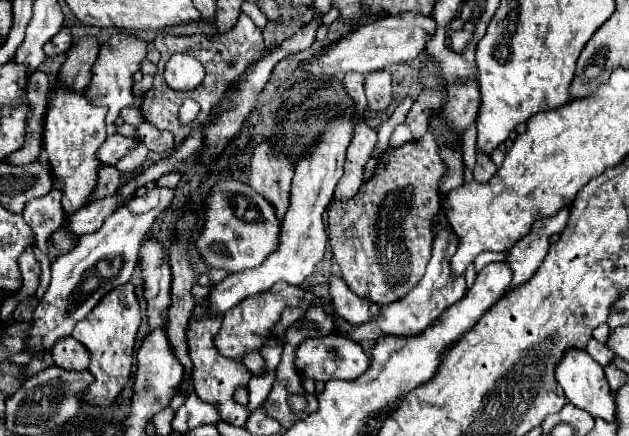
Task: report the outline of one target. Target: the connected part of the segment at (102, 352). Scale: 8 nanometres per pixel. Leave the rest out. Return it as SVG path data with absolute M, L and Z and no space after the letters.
M133 283L119 285L119 289L113 289L111 293L107 293L97 303L97 307L83 321L79 321L79 325L75 325L71 337L81 341L89 349L91 353L89 371L95 377L95 383L91 383L91 387L87 389L85 403L109 405L121 393L131 373L133 343L135 343L139 325L141 325L141 307L139 307Z

